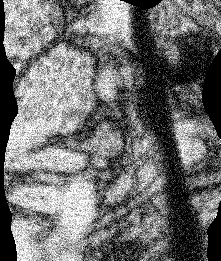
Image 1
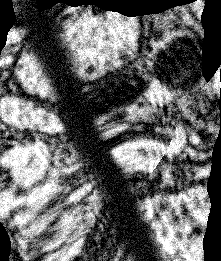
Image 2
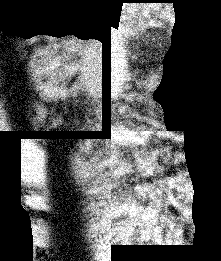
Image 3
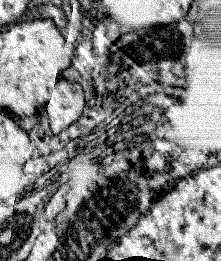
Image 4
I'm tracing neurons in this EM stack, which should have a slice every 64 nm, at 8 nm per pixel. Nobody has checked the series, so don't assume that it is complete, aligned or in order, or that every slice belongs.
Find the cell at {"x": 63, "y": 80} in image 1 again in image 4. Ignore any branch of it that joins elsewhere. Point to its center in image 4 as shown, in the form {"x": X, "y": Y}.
{"x": 19, "y": 67}

